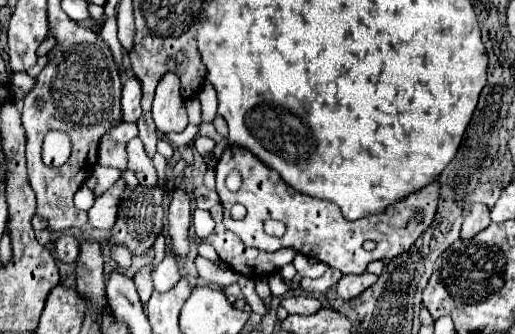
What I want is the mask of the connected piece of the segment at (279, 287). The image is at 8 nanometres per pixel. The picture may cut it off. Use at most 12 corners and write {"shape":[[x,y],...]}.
{"shape":[[279,273],[268,276],[273,296],[284,296],[290,288]]}

